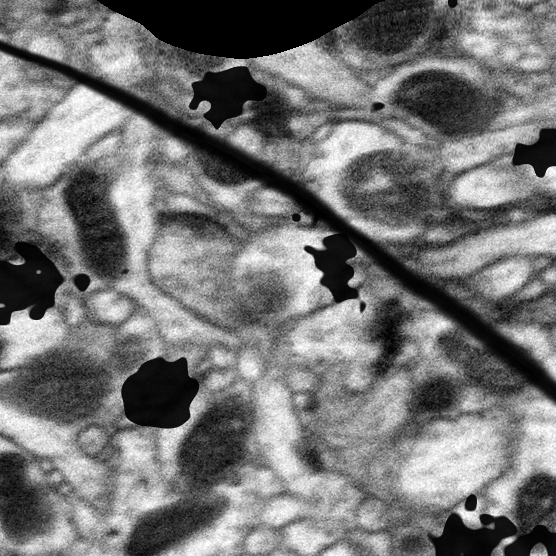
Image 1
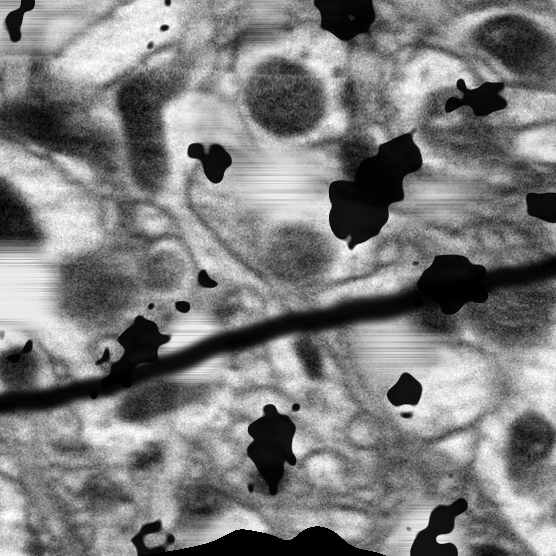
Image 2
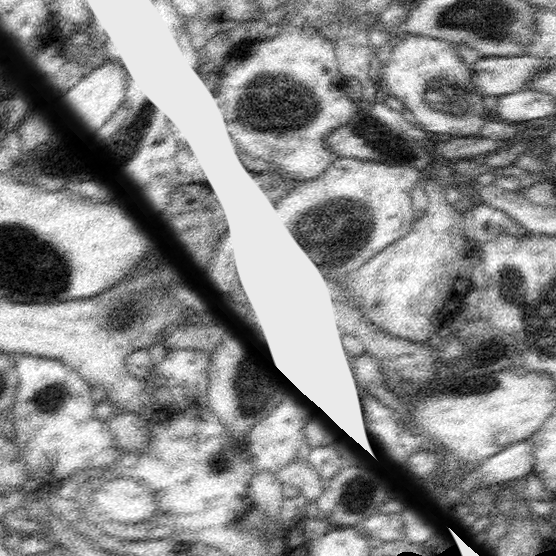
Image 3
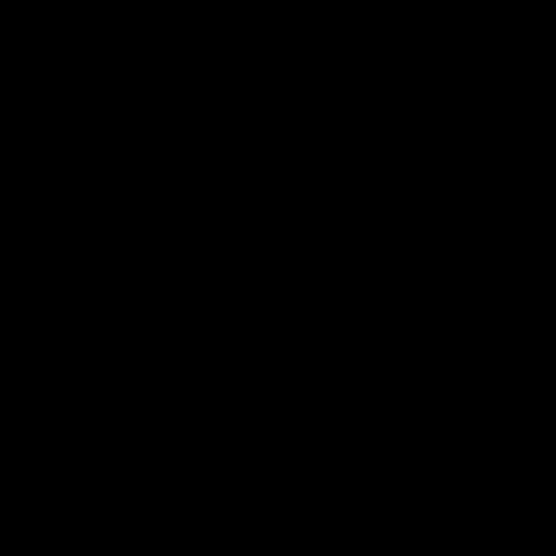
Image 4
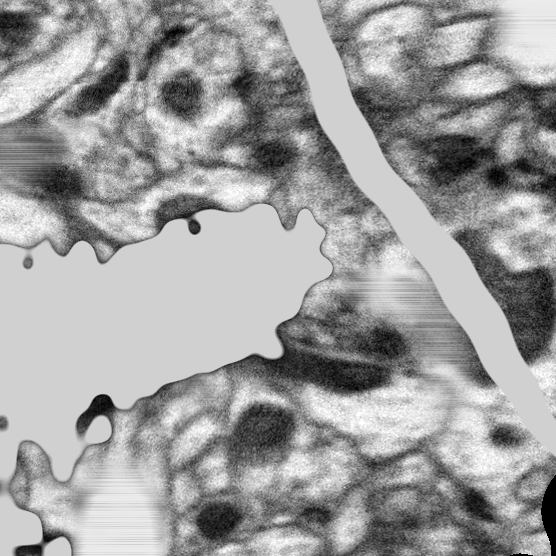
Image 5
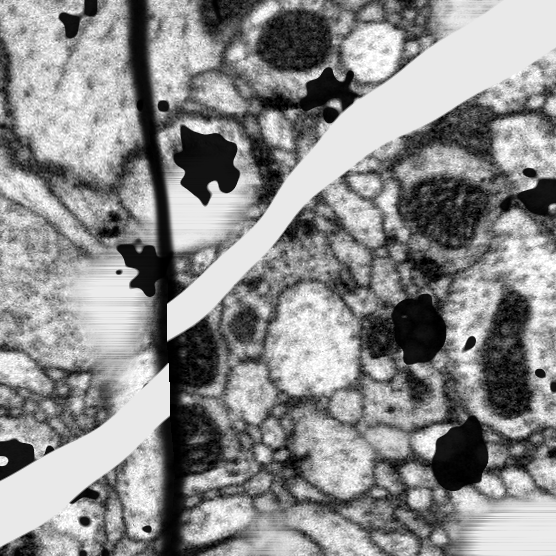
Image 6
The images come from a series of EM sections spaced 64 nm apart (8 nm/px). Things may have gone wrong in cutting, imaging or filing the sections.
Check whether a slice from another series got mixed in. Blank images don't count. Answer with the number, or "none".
6

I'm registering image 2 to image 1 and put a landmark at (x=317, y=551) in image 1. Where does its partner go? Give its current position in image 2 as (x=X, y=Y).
(x=304, y=454)

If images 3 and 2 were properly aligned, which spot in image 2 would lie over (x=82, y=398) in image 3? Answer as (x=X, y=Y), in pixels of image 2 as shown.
(x=44, y=371)

